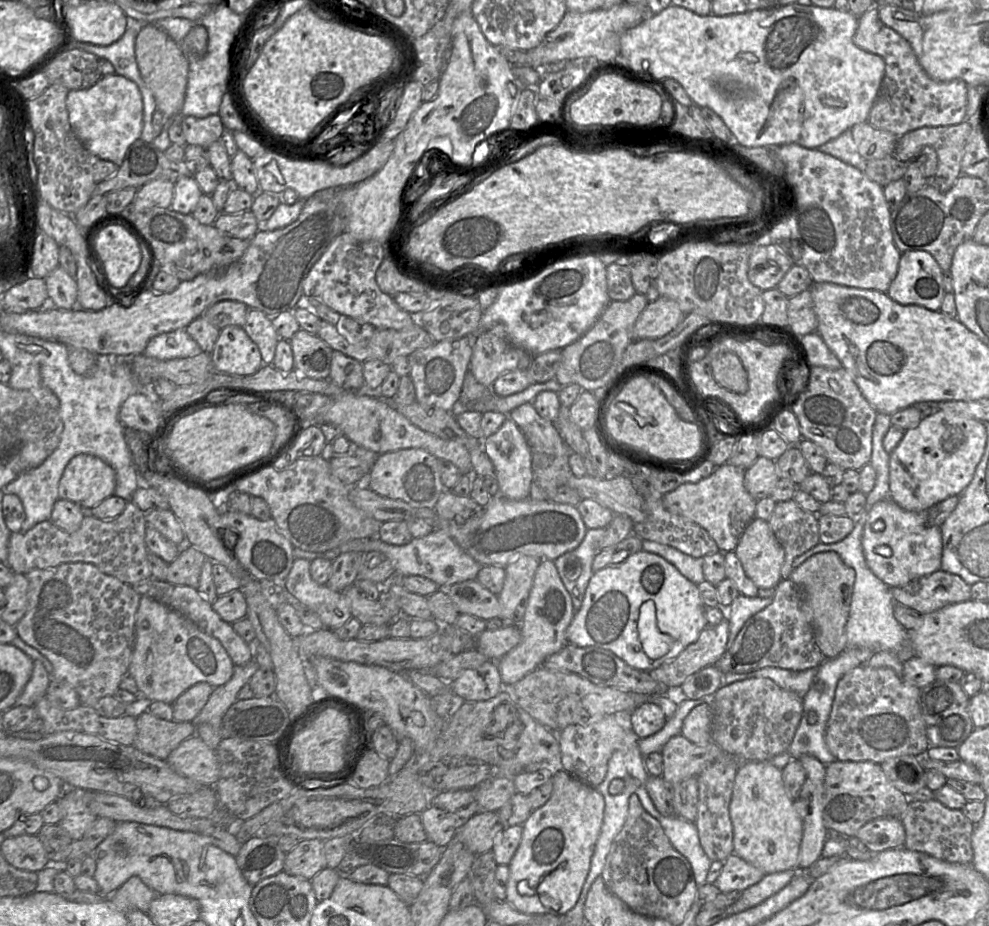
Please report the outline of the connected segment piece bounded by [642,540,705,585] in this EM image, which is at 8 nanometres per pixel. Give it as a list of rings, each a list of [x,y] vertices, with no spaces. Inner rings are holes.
[[[649,540],[642,541],[642,550],[661,556],[674,565],[684,577],[696,585],[705,580],[702,568],[703,558],[695,558],[673,547]]]

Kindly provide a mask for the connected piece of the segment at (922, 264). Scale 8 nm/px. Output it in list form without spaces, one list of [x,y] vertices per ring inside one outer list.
[[[926,251],[901,252],[896,276],[886,293],[899,304],[919,305],[931,311],[938,311],[945,294],[942,284],[942,269],[933,256]]]

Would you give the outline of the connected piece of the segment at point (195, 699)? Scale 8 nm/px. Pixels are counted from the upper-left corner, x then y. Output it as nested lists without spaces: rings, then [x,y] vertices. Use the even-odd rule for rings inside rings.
[[[200,682],[186,690],[172,703],[173,720],[193,721],[207,703],[213,689],[210,684]]]

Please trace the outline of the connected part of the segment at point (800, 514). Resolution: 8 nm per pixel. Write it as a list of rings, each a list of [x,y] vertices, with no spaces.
[[[791,499],[777,502],[767,521],[785,551],[785,560],[781,568],[781,580],[785,580],[793,570],[793,560],[820,543],[817,515],[802,509]]]

